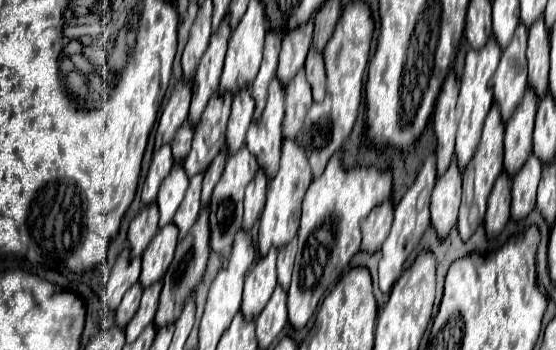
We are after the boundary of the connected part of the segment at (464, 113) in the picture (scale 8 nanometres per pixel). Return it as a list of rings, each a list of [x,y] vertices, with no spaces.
[[[491,37],[483,49],[477,51],[469,51],[465,57],[465,67],[463,67],[463,75],[461,75],[461,89],[459,89],[459,101],[457,101],[457,115],[459,115],[459,129],[457,129],[457,145],[455,145],[455,159],[461,167],[461,171],[465,169],[465,165],[469,163],[469,159],[473,157],[479,137],[481,137],[481,127],[483,121],[489,113],[489,107],[493,103],[493,91],[491,91],[491,77],[497,69],[501,57],[501,49],[495,41],[495,37]]]

